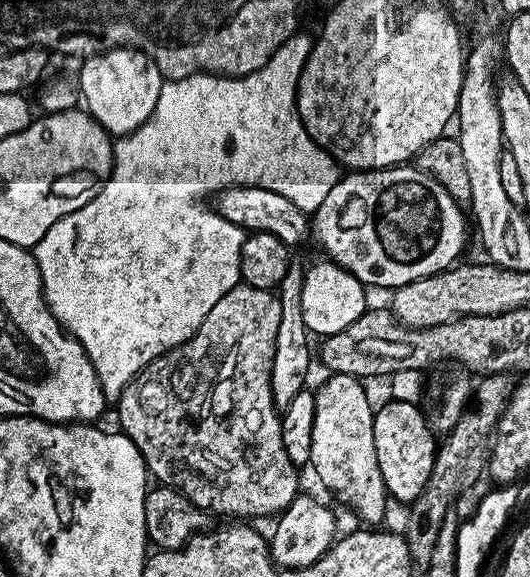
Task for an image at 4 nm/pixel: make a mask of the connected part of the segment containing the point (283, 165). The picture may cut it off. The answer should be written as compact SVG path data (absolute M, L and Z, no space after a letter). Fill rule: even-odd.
M299 30L293 36L284 42L268 58L260 70L256 70L247 76L212 76L204 72L198 72L195 76L180 78L179 80L166 80L160 90L160 98L156 98L156 106L152 114L145 120L135 132L129 132L126 136L117 137L113 141L114 145L114 169L110 176L102 183L101 190L80 210L60 218L44 238L35 244L32 251L34 261L38 263L40 278L42 279L42 293L46 295L46 304L52 310L52 314L62 325L63 329L69 335L74 336L82 343L96 374L100 378L100 386L107 401L116 402L124 394L128 382L136 378L150 365L156 358L160 358L168 350L188 342L192 334L208 318L208 310L228 294L228 290L237 288L242 280L242 271L240 270L240 254L246 241L247 233L240 226L228 222L213 207L202 204L205 196L213 197L215 194L223 192L226 188L263 188L272 190L288 202L292 202L296 207L307 214L312 214L328 198L328 193L332 191L332 186L340 178L340 165L338 161L333 160L329 154L323 150L315 140L308 134L304 122L298 113L298 83L300 74L310 57L310 51L314 49L314 40L305 30Z

